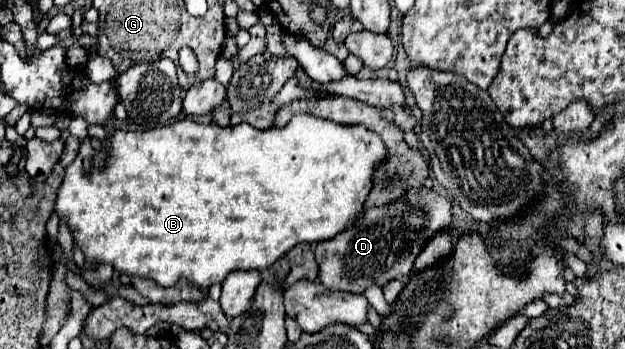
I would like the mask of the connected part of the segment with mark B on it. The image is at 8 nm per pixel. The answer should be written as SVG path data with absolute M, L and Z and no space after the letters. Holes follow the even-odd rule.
M296 114L284 128L272 126L268 130L258 130L246 122L238 126L220 128L216 124L198 124L192 120L174 122L170 126L146 130L146 132L118 130L114 132L110 140L110 158L104 170L98 170L90 164L92 154L94 154L92 146L84 142L80 146L78 158L68 168L65 168L64 182L58 190L56 206L54 206L56 214L70 224L74 240L82 248L86 260L94 264L112 264L116 272L126 272L128 276L150 278L160 286L172 286L178 282L180 276L184 276L186 280L198 284L204 290L208 290L212 284L222 282L228 276L228 272L234 272L234 270L268 270L278 258L282 258L296 244L332 240L360 214L360 208L364 208L364 200L368 192L372 190L372 172L376 170L376 164L380 164L380 160L384 160L386 156L384 142L380 140L380 136L366 130L364 126L340 126L336 122L328 122L316 116L308 116L308 114ZM84 168L90 168L88 176L84 176Z

